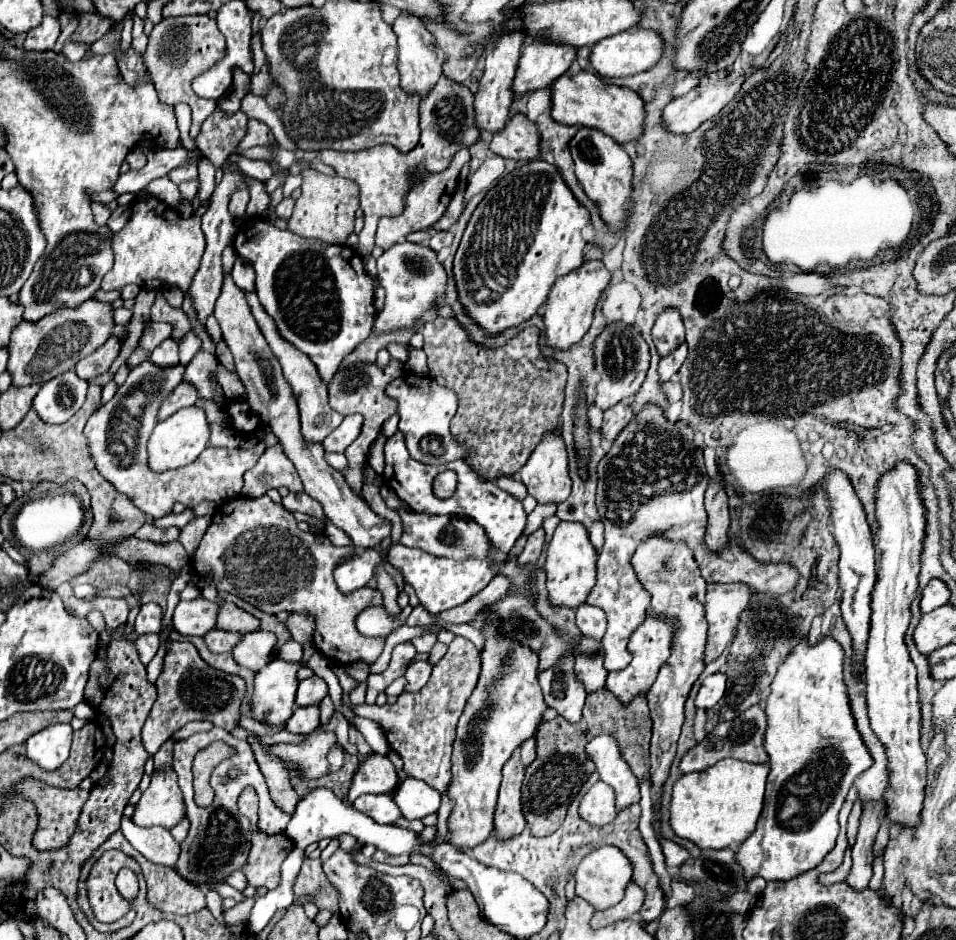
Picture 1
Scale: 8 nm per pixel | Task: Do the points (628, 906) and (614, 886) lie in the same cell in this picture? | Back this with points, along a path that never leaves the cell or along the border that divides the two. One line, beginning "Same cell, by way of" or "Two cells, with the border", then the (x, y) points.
Two cells, with the border (595, 911), (602, 911), (618, 904), (624, 897), (628, 884), (631, 883)

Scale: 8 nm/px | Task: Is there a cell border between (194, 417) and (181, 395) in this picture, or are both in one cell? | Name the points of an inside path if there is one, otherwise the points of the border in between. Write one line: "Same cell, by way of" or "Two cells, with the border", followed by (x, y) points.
Two cells, with the border (157, 423), (161, 423), (161, 421), (167, 420), (170, 416), (172, 416), (172, 414), (175, 414), (182, 408), (197, 405)

